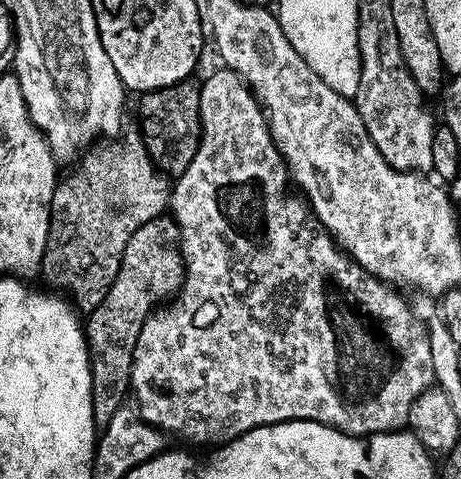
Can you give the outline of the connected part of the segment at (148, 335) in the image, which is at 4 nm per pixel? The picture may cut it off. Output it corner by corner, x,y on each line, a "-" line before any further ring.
217,67
208,78
200,81
200,146
198,155
194,155
194,163
186,167
186,171
180,177
175,178
174,188
172,190
172,199
170,202
170,216
176,220
176,226
180,229
180,250
184,256
184,284
180,287
178,296
171,303
157,308
156,312
151,313
142,323
142,331
138,331
138,343
134,343
134,359
132,360
132,379
130,382
130,393
134,398
136,396
136,409
141,421
151,425
157,431
163,431
165,434
181,433
188,441
193,441
196,445
208,445
204,447
219,447
235,437
241,437
246,431
254,427
263,425
277,425
283,421
317,421
323,425
334,427
338,431
348,433
352,437
369,437
372,433
395,433
403,430
408,425
408,416
412,410
412,404
426,392
433,384
432,360
430,359
430,339
425,324
419,321
412,314
411,304
407,300
403,301
399,297
397,290
389,285
387,281
380,281
370,271
362,268
356,260
348,253
344,252
336,241
328,234
328,230
321,225
320,220
312,214
312,210
307,201
299,192
294,191
290,184
290,174
288,166
284,163
284,156
278,151
278,147
272,138
272,132
268,129
268,118
264,116
263,109
257,103
255,95
245,81
236,74
233,69

